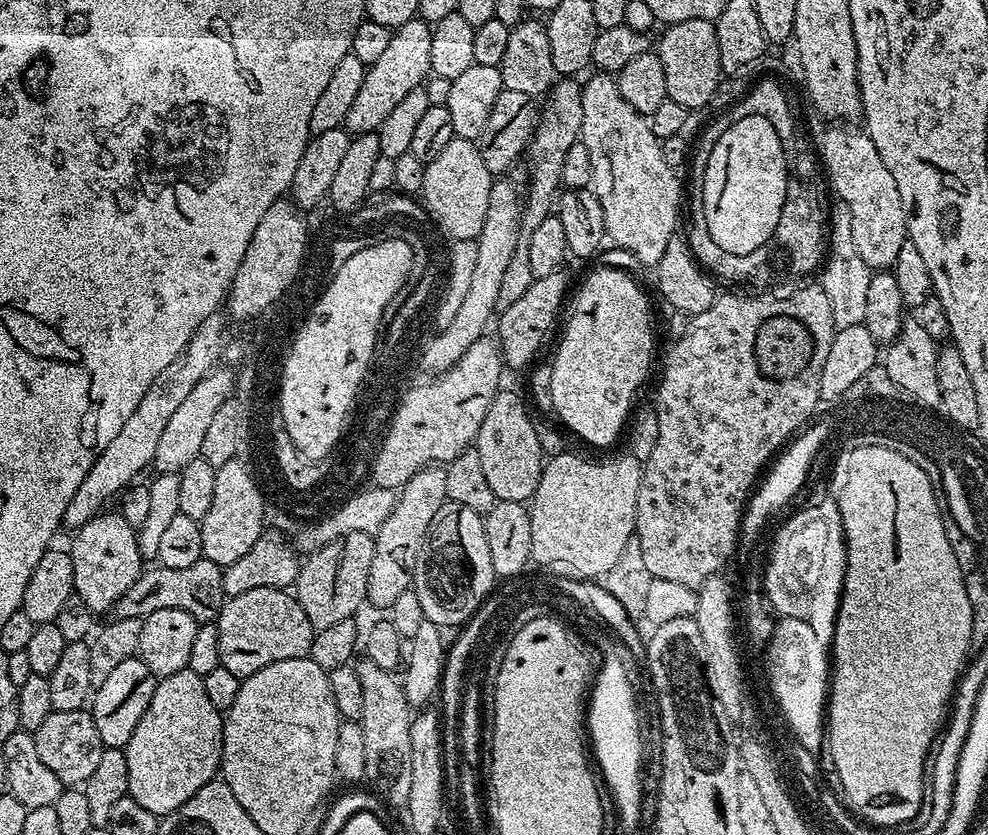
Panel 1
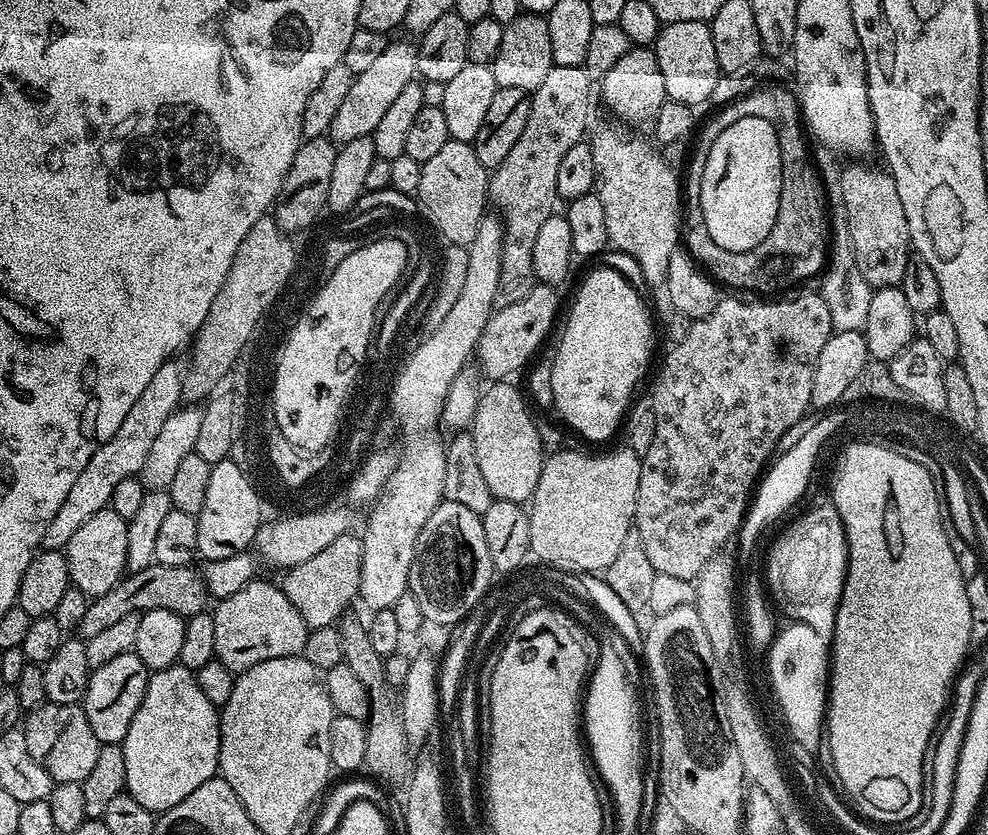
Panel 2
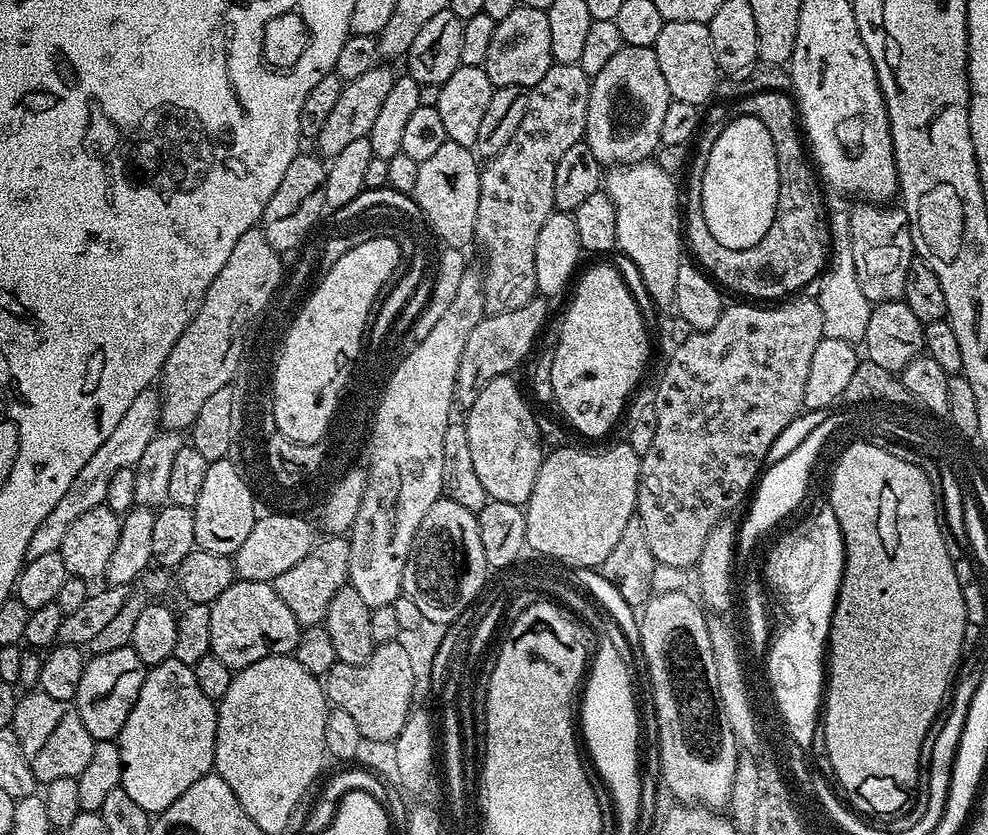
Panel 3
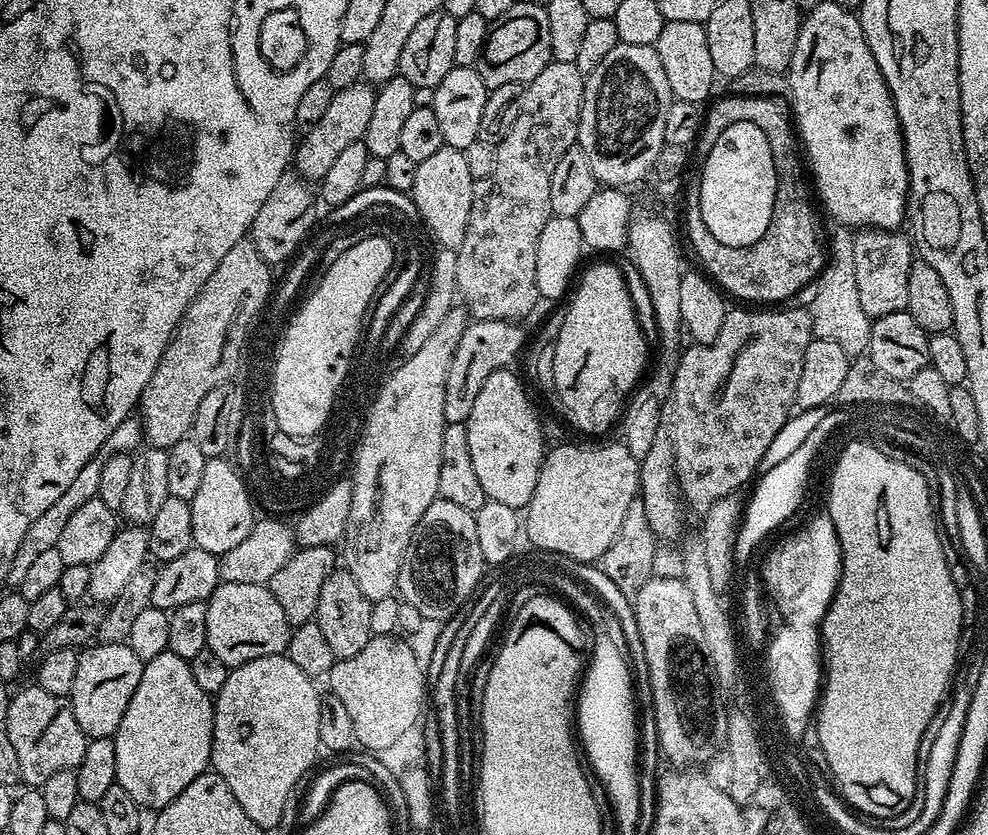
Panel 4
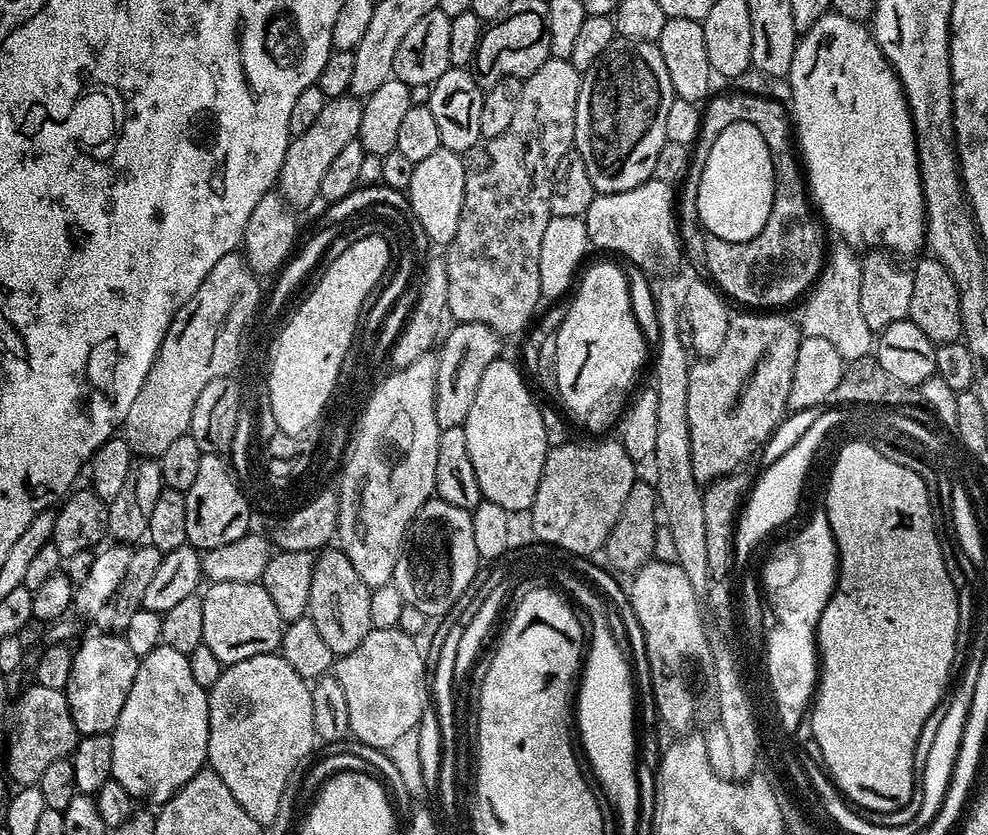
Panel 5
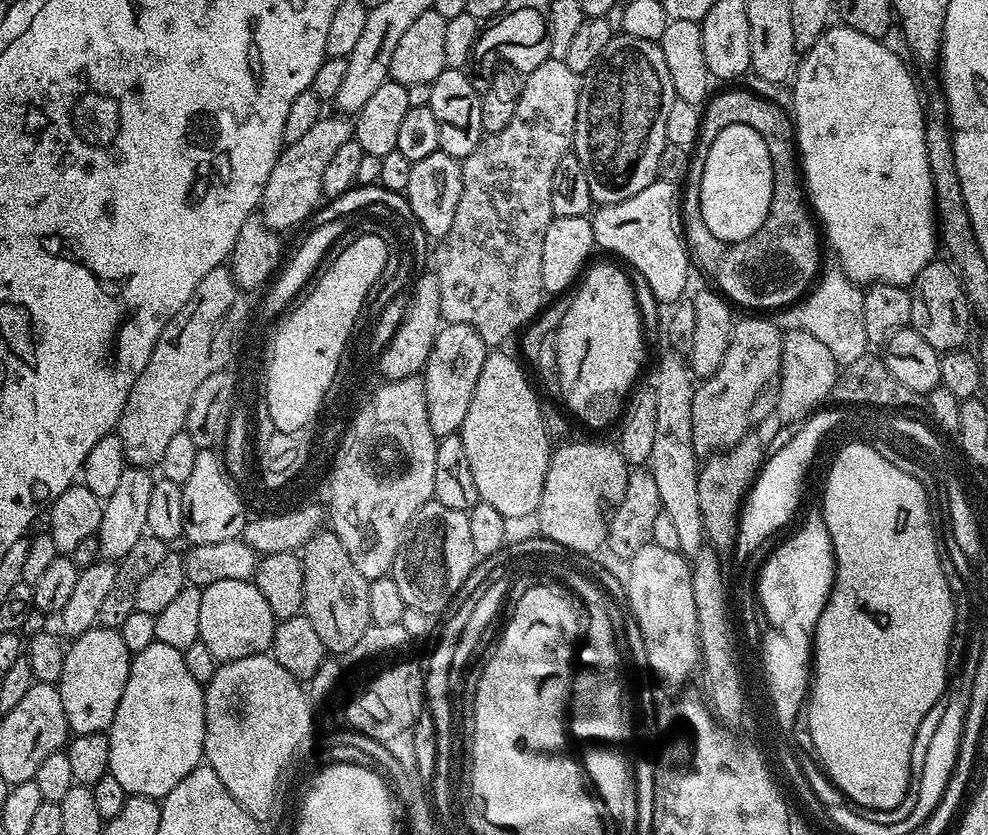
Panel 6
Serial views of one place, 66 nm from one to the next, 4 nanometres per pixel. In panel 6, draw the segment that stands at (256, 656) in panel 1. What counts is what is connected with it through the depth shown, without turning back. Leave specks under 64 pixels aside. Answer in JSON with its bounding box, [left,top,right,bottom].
[198,580,277,662]

